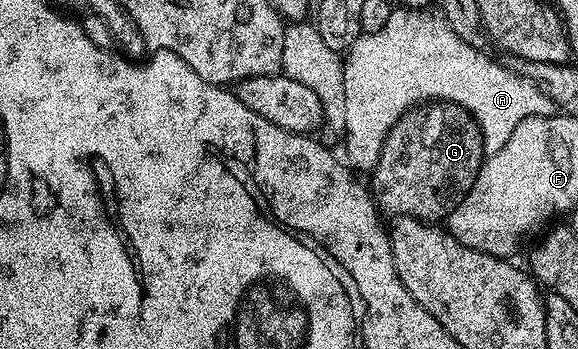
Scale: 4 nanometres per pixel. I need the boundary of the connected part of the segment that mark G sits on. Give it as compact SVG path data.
M427 101L405 111L392 125L382 145L382 152L373 171L369 172L368 190L383 216L407 215L423 221L446 221L460 205L460 201L472 189L484 162L482 131L474 116L455 103Z

